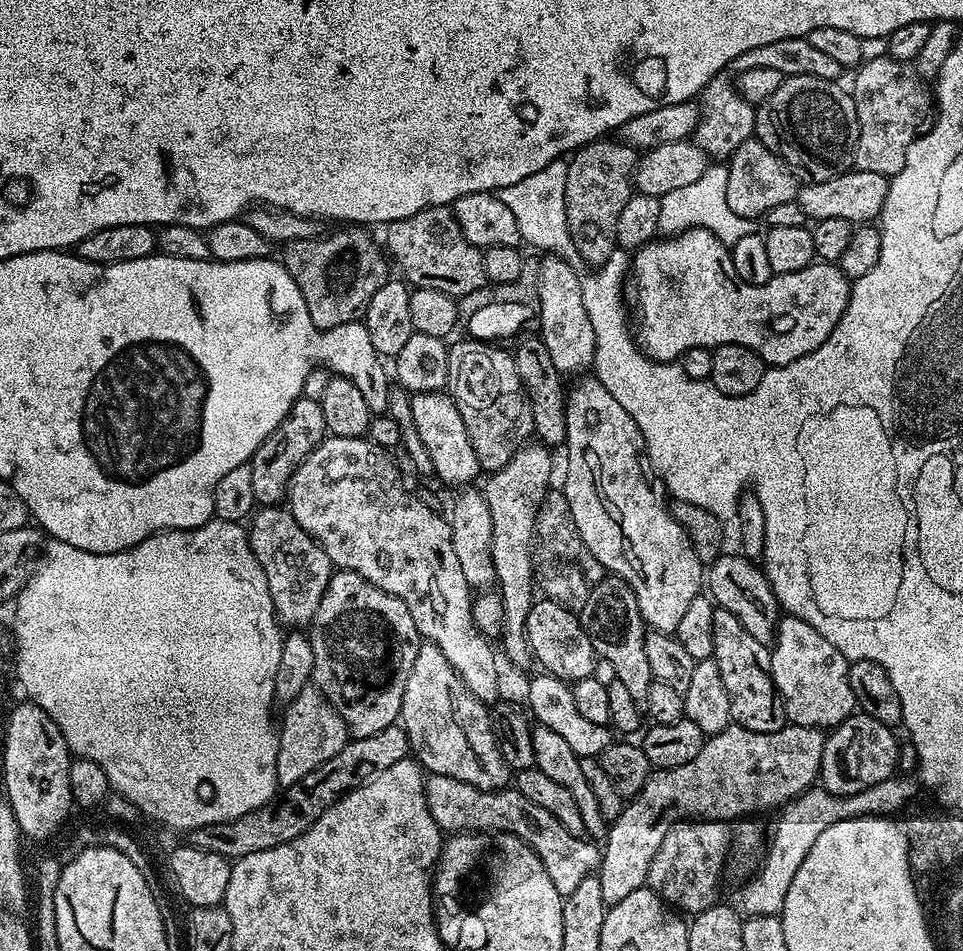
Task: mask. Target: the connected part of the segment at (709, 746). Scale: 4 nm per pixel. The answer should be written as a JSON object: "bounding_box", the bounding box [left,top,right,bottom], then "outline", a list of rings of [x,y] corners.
{"bounding_box":[598,723,825,904],"outline":[[[731,723],[717,736],[707,737],[702,750],[686,766],[653,771],[646,786],[625,803],[618,819],[609,823],[603,837],[598,875],[605,904],[622,902],[626,894],[647,885],[650,862],[673,824],[689,818],[725,822],[752,818],[755,812],[779,809],[813,787],[820,775],[825,739],[821,729],[797,724],[776,732],[755,732]]]}

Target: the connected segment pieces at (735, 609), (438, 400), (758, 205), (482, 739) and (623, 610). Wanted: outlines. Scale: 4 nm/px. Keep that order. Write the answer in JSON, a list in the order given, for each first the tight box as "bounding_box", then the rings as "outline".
[{"bounding_box":[707,554,782,645],"outline":[[[721,554],[712,564],[707,565],[707,591],[719,607],[730,610],[730,614],[734,614],[738,622],[742,622],[750,638],[758,638],[758,642],[771,645],[776,634],[776,625],[782,619],[782,609],[776,603],[776,595],[770,586],[765,569],[760,569],[759,563],[749,560],[743,554],[728,555]]]},{"bounding_box":[410,390,482,485],"outline":[[[444,390],[415,393],[410,402],[410,414],[414,414],[414,430],[418,430],[418,438],[422,438],[426,454],[430,454],[434,476],[444,484],[471,485],[482,469],[478,454],[474,454],[474,446],[470,446],[470,434],[466,434],[466,422],[462,422],[454,398]]]},{"bounding_box":[726,138,798,221],"outline":[[[755,138],[735,145],[736,153],[732,161],[726,164],[728,181],[726,182],[726,202],[734,214],[755,221],[755,216],[767,217],[770,210],[779,204],[795,201],[798,196],[798,181],[792,174],[792,169],[780,159],[773,149],[770,149]]]},{"bounding_box":[399,642,510,792],"outline":[[[427,642],[421,643],[418,654],[414,658],[414,666],[410,668],[410,678],[406,678],[406,694],[402,694],[399,723],[408,736],[411,755],[425,773],[458,778],[458,782],[478,786],[478,790],[495,792],[509,787],[510,769],[506,758],[502,758],[502,750],[498,750],[489,705],[482,703],[468,689],[466,682],[462,682],[459,674],[452,669],[450,662],[446,662],[446,654],[442,654],[438,646]]]},{"bounding_box":[578,575,653,702],"outline":[[[605,575],[594,586],[593,592],[586,599],[586,604],[579,610],[578,615],[580,624],[586,630],[597,657],[603,663],[605,660],[612,667],[611,675],[618,682],[622,682],[622,686],[626,686],[626,691],[635,700],[643,702],[646,694],[650,694],[653,679],[644,645],[646,625],[630,586],[625,580],[619,580],[617,576]]]}]

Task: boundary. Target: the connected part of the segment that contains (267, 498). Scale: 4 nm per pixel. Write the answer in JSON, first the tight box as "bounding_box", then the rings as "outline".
{"bounding_box":[251,396,329,506],"outline":[[[301,396],[290,406],[286,418],[258,446],[251,458],[252,473],[254,474],[254,498],[257,505],[276,506],[285,499],[288,483],[292,480],[294,470],[313,452],[324,437],[329,435],[326,417],[322,414],[320,401]]]}

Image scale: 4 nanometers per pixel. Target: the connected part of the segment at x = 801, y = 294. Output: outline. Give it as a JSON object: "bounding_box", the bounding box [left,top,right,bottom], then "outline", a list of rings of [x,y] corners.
{"bounding_box":[630,228,850,366],"outline":[[[687,228],[685,232],[675,233],[669,235],[667,238],[657,238],[649,242],[649,244],[644,244],[642,247],[635,249],[634,255],[630,260],[630,276],[633,281],[636,279],[636,304],[640,307],[638,347],[651,360],[661,362],[679,361],[686,350],[694,350],[695,348],[707,348],[711,350],[723,344],[748,346],[750,350],[754,350],[754,354],[761,356],[765,365],[768,366],[803,360],[806,354],[818,350],[818,346],[822,346],[822,342],[826,342],[826,338],[830,338],[830,334],[836,329],[838,322],[842,318],[842,314],[846,310],[850,291],[849,277],[845,276],[844,272],[832,262],[813,262],[808,267],[797,272],[773,275],[772,280],[762,286],[754,286],[753,284],[742,282],[742,278],[738,278],[738,274],[734,274],[734,262],[732,261],[732,253],[729,245],[723,244],[713,232],[705,228]]]}

